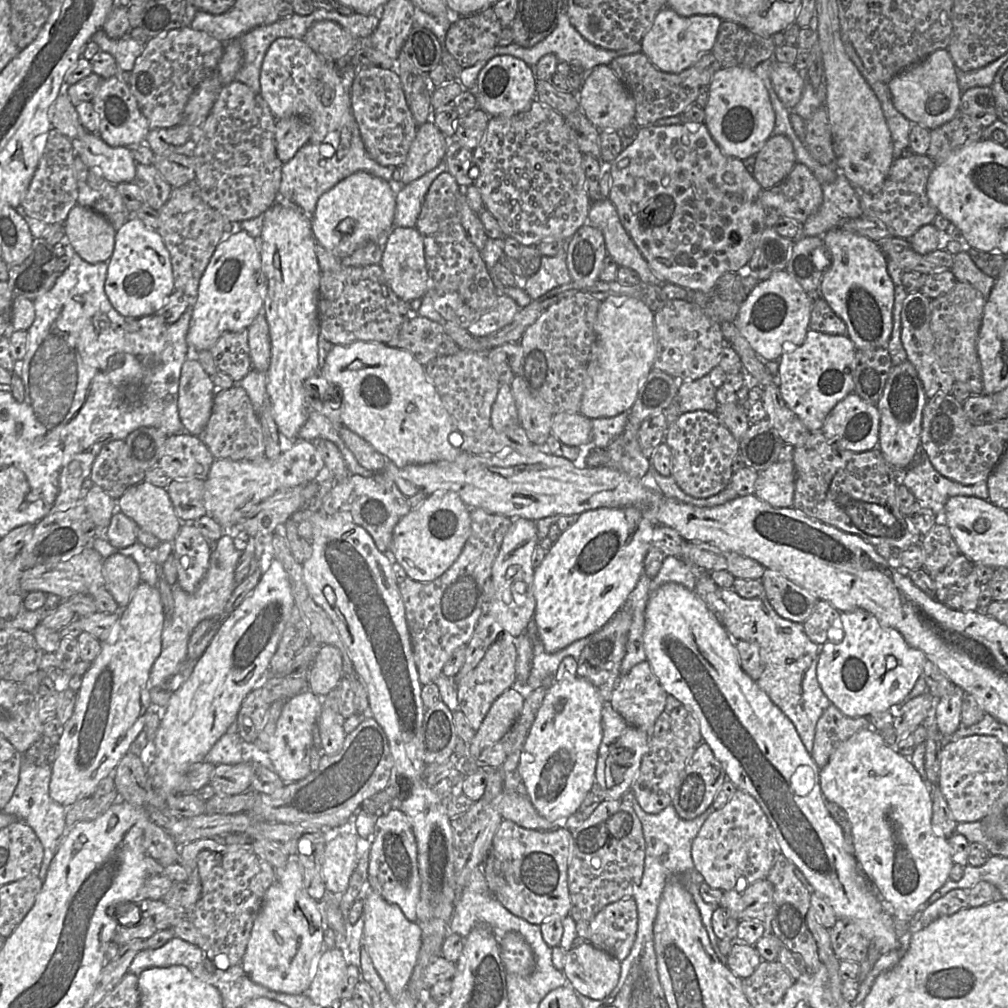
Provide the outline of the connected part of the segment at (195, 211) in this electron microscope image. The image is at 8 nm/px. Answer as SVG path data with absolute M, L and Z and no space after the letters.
M195 178L189 183L172 188L168 201L159 210L160 222L157 229L169 251L175 289L181 290L191 301L198 294L200 279L217 247L224 231L233 233L241 230L240 222L228 223L201 196Z

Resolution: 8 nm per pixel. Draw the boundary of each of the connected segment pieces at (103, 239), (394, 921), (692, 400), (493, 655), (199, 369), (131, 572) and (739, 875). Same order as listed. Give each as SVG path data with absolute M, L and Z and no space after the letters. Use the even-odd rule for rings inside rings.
M77 204L70 210L63 226L75 253L83 260L108 263L114 251L117 231L108 219Z
M366 887L361 897L364 904L364 939L375 970L388 993L398 998L407 989L422 944L422 929L409 921L396 904L387 902L378 892Z
M716 366L699 379L681 380L682 384L676 395L677 408L682 413L696 410L715 412L719 405L716 390L723 385L726 375L720 366Z
M509 633L499 638L489 647L478 665L457 684L457 698L460 710L466 716L470 726L478 731L493 702L517 681L517 648L515 639Z
M197 359L184 362L179 379L178 412L187 433L199 436L203 432L217 389Z
M113 554L103 559L102 575L105 587L115 599L118 609L123 610L142 582L137 563L129 556Z
M740 789L722 808L709 815L692 845L692 860L696 871L709 886L722 892L743 890L767 878L778 853L781 850L767 816L755 798Z

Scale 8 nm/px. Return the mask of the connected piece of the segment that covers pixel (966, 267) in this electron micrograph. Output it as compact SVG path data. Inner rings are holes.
M967 245L953 255L952 274L957 281L965 282L976 288L984 298L988 298L996 279L982 272L967 253Z

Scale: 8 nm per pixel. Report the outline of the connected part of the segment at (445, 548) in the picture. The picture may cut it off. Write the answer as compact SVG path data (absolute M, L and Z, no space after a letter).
M437 491L409 511L395 525L390 544L392 562L398 562L407 576L429 583L446 572L461 554L471 531L470 508L453 491Z

